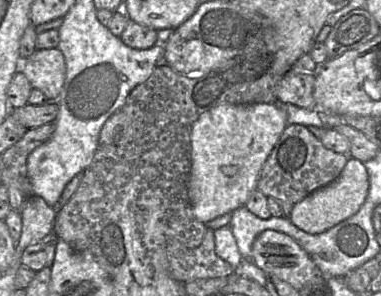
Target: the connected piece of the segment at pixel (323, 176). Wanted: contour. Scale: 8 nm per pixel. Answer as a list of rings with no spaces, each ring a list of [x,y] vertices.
[[[288,125],[263,165],[257,189],[266,197],[275,198],[283,208],[284,216],[289,217],[298,202],[336,180],[350,157],[324,147],[306,126]]]

